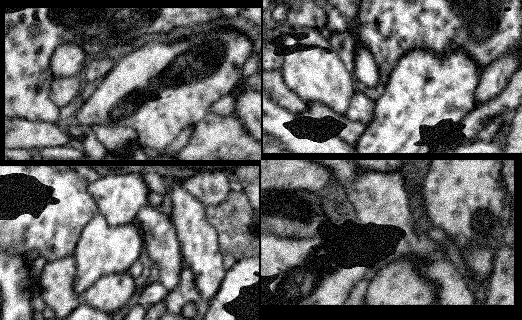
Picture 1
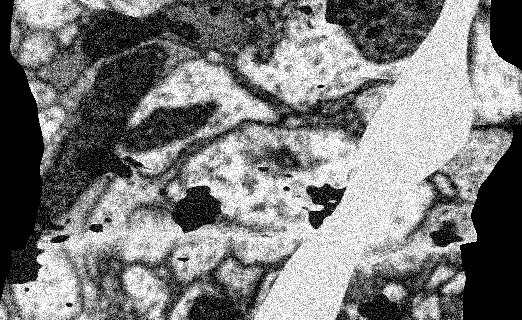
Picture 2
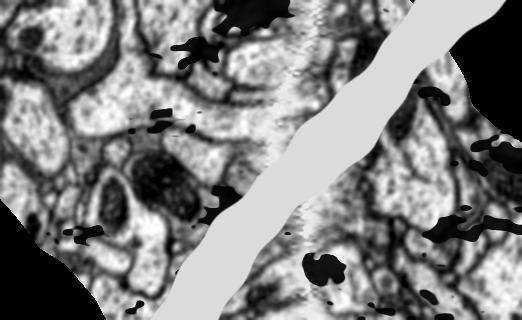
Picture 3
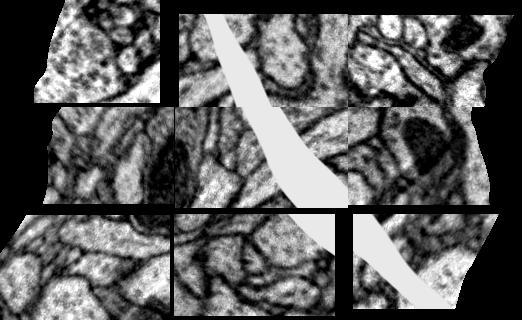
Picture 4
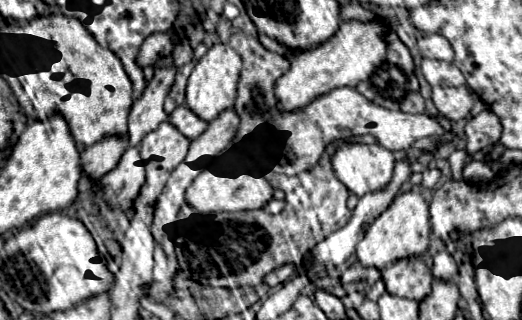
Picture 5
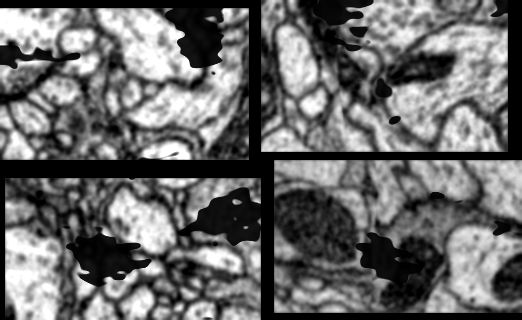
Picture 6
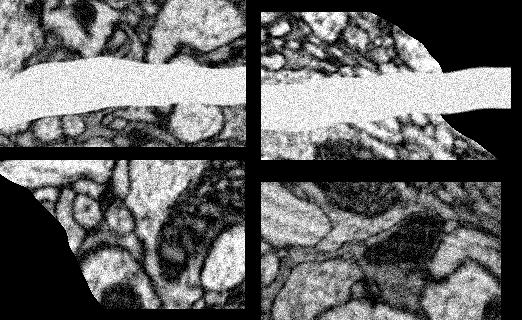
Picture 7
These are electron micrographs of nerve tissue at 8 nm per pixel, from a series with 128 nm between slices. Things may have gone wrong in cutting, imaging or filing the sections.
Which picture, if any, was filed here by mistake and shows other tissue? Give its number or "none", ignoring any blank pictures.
2

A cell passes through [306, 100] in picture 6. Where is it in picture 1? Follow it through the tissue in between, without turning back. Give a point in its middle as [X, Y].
[361, 110]

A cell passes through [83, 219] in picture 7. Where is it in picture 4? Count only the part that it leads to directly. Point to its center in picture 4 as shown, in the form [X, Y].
[423, 78]

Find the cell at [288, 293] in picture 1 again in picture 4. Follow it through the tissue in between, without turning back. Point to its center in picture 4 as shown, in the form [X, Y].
[125, 184]

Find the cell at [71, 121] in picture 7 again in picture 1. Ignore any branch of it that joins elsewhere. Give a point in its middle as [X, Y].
[62, 91]

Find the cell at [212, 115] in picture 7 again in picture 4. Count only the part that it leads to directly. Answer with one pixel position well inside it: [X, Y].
[284, 54]

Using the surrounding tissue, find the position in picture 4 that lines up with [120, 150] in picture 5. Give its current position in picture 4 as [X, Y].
[203, 306]

